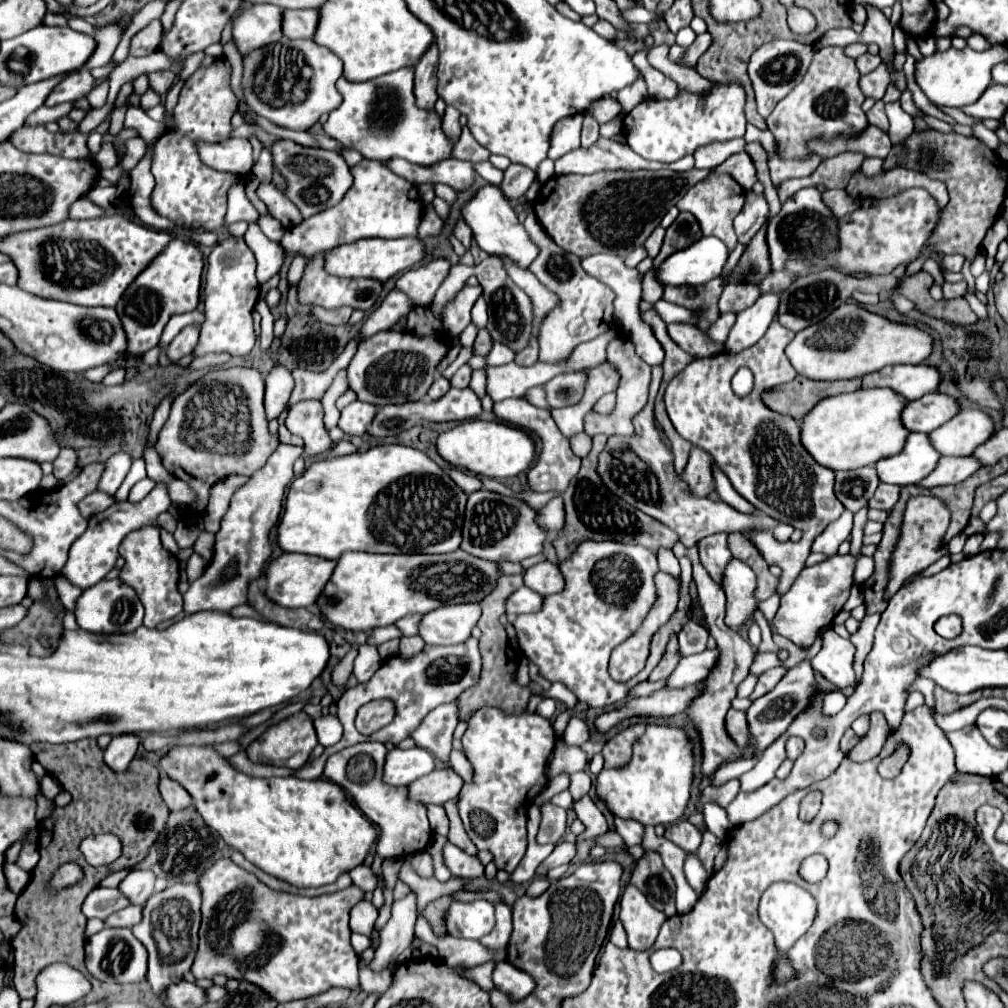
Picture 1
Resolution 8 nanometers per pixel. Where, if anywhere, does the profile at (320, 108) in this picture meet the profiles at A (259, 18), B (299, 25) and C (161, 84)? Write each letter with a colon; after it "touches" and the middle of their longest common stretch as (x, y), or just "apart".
A: touches (262, 46)
B: touches (297, 38)
C: apart

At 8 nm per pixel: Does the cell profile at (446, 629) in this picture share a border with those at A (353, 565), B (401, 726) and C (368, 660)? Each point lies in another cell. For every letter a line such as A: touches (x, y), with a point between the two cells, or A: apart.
A: touches (450, 604)
B: touches (448, 645)
C: apart

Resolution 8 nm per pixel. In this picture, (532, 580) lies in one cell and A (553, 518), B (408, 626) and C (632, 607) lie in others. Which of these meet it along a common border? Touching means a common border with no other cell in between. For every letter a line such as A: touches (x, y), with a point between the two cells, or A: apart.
A: apart
B: apart
C: touches (564, 582)

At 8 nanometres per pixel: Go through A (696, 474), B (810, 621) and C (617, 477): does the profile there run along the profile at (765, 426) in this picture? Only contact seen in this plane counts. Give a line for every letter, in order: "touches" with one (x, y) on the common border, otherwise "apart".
A: touches (705, 451)
B: touches (792, 583)
C: touches (768, 515)

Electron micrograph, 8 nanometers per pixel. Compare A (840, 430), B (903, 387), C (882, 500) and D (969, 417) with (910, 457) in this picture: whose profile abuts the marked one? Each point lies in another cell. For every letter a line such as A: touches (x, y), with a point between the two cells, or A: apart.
A: touches (896, 453)
B: apart
C: touches (890, 483)
D: touches (934, 447)

